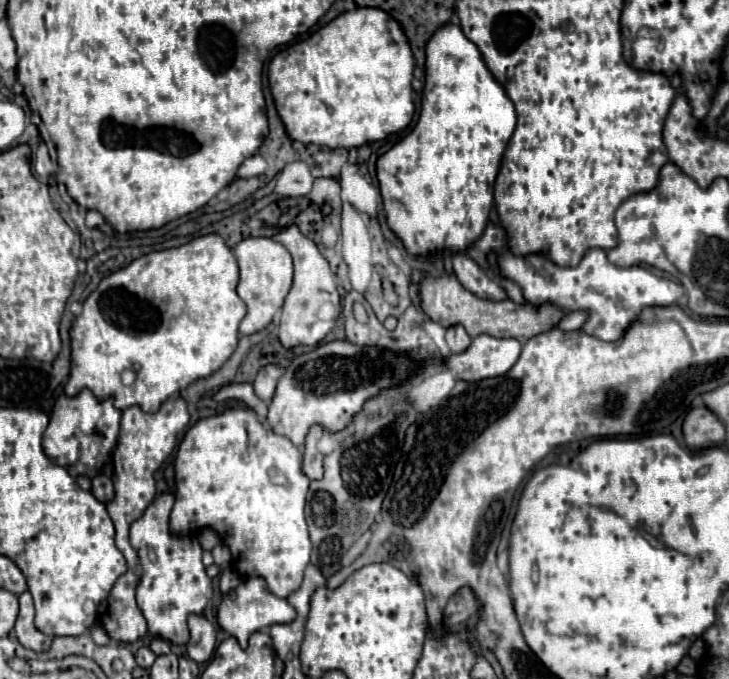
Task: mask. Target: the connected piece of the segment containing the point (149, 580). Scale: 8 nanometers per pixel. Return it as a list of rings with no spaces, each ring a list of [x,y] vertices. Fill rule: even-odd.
[[[163,493],[157,497],[141,519],[131,525],[131,545],[139,555],[143,577],[137,587],[137,603],[147,619],[147,631],[153,637],[161,637],[175,645],[189,641],[187,615],[201,613],[213,595],[211,579],[201,563],[203,549],[197,537],[173,537],[169,531],[169,511],[173,507],[173,495]]]

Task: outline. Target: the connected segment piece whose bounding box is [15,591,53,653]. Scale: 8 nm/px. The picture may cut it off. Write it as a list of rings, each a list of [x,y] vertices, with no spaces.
[[[25,591],[19,595],[19,617],[17,617],[17,623],[15,623],[15,635],[19,639],[19,643],[35,653],[43,653],[47,649],[51,649],[51,637],[47,637],[45,633],[41,633],[35,623],[33,623],[33,617],[35,617],[35,607],[33,607],[33,599],[31,599],[31,593]]]

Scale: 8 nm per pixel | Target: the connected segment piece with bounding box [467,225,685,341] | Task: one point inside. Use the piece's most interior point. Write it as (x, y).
(614, 296)

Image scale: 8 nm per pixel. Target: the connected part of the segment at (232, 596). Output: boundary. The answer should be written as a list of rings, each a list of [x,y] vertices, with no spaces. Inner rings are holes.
[[[261,577],[247,579],[239,587],[235,587],[233,591],[229,591],[223,597],[223,601],[219,605],[219,611],[217,611],[219,625],[229,635],[233,635],[243,649],[247,647],[247,641],[249,641],[249,635],[251,633],[261,631],[261,629],[267,629],[267,627],[277,625],[277,623],[291,623],[293,619],[295,619],[295,609],[285,599],[275,597],[275,593],[271,593],[267,589],[267,583]]]

